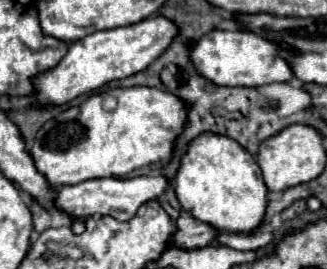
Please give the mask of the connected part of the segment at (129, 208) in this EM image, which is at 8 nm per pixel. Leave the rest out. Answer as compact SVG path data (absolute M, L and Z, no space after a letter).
M159 174L159 176L139 176L139 178L99 178L99 180L85 180L81 184L73 184L73 186L61 186L59 188L59 198L57 198L57 206L75 216L75 218L89 218L93 214L107 214L113 216L121 222L127 222L129 218L133 218L133 214L137 214L139 206L149 202L149 200L157 200L169 186L169 180Z

